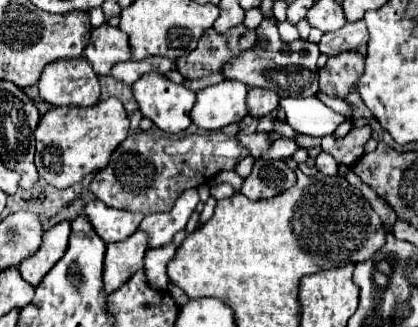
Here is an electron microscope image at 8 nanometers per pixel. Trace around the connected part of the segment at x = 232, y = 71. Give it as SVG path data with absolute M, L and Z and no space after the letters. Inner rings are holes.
M259 27L257 43L251 49L245 49L243 53L239 53L237 57L229 59L221 71L223 77L241 81L247 87L271 89L271 91L279 93L279 97L309 97L309 95L317 93L319 87L317 87L315 63L319 59L319 49L315 43L297 39L289 45L277 43L273 49L265 49L265 47L271 47L271 45L267 45L267 39L263 41L263 27Z

